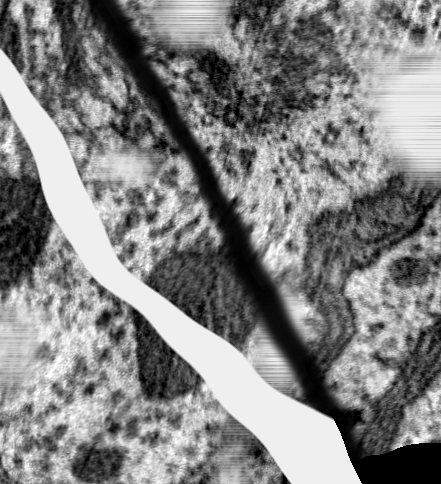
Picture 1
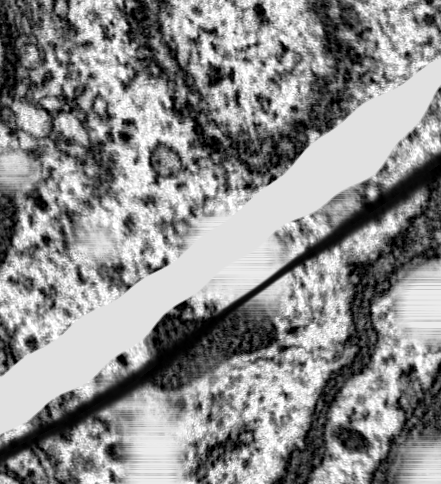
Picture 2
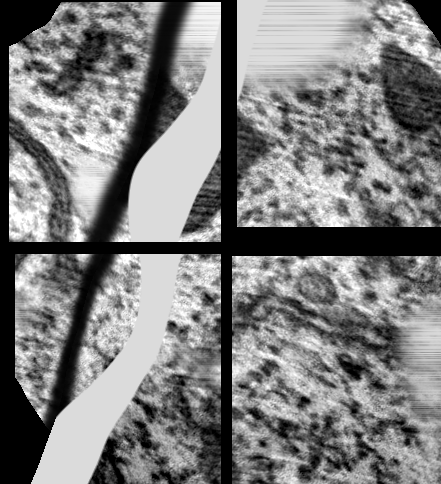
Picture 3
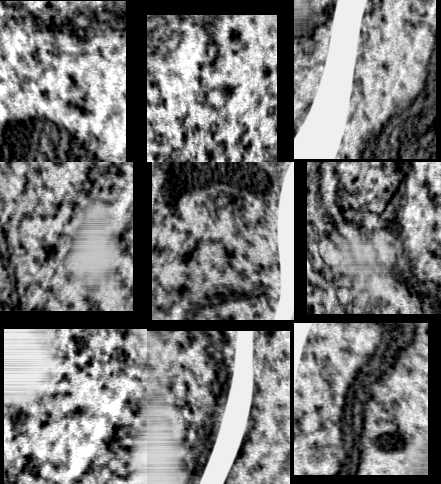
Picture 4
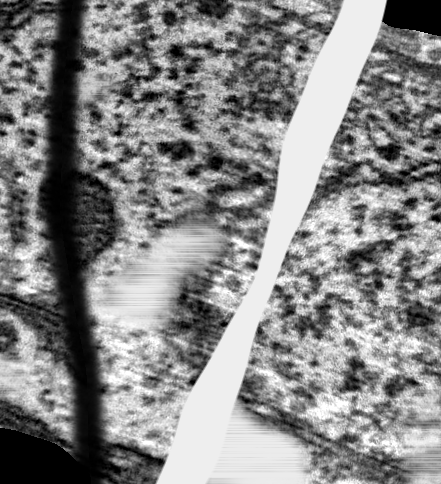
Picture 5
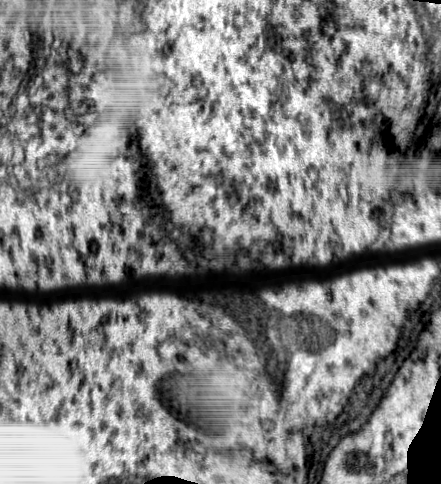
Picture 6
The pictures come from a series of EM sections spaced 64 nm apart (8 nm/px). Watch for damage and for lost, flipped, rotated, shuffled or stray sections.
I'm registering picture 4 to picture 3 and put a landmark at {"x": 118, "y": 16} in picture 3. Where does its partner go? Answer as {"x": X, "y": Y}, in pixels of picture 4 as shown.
{"x": 159, "y": 312}

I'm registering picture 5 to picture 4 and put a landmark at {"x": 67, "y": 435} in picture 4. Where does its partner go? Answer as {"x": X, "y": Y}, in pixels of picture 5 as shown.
{"x": 325, "y": 294}

